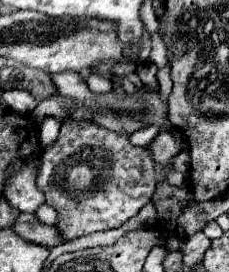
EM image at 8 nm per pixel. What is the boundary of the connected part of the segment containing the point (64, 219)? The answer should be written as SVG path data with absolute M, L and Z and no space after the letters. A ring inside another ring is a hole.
M63 119L57 141L43 151L41 161L43 163L39 167L37 187L47 197L47 205L59 211L57 227L69 241L95 231L115 229L127 219L135 217L139 209L151 201L157 181L161 179L155 171L155 159L147 147L133 145L127 133L115 133L91 121Z

